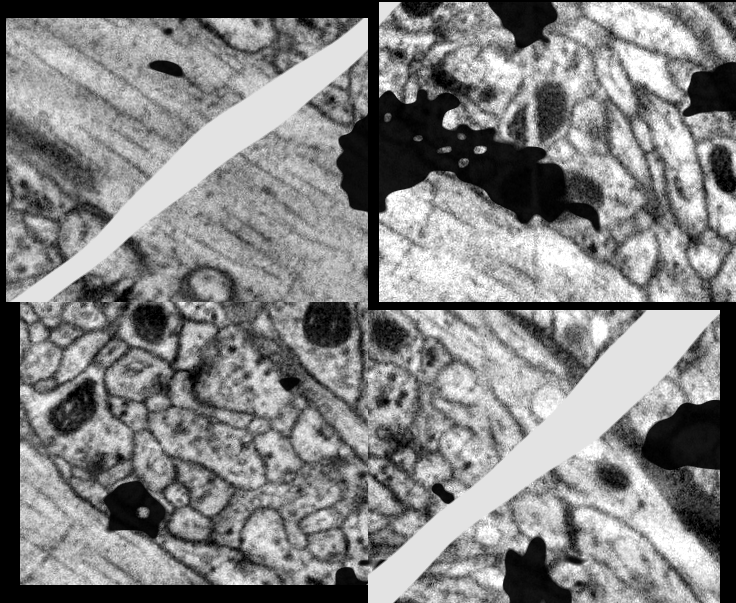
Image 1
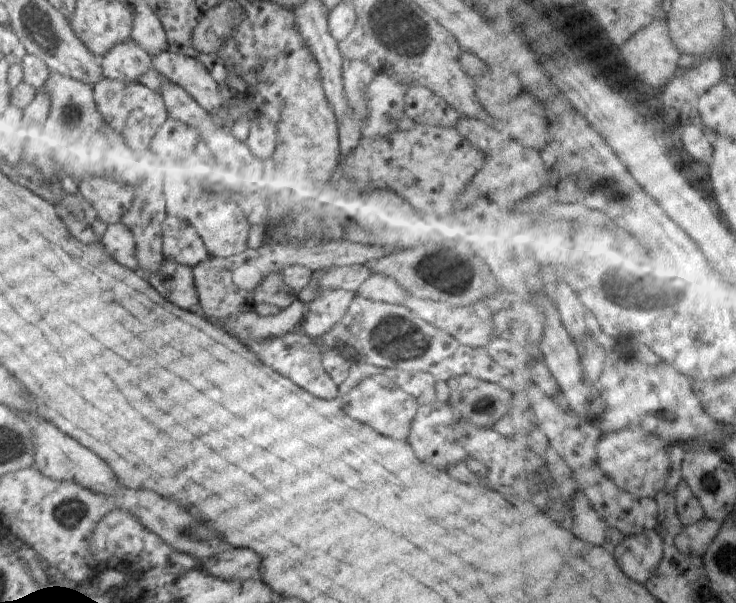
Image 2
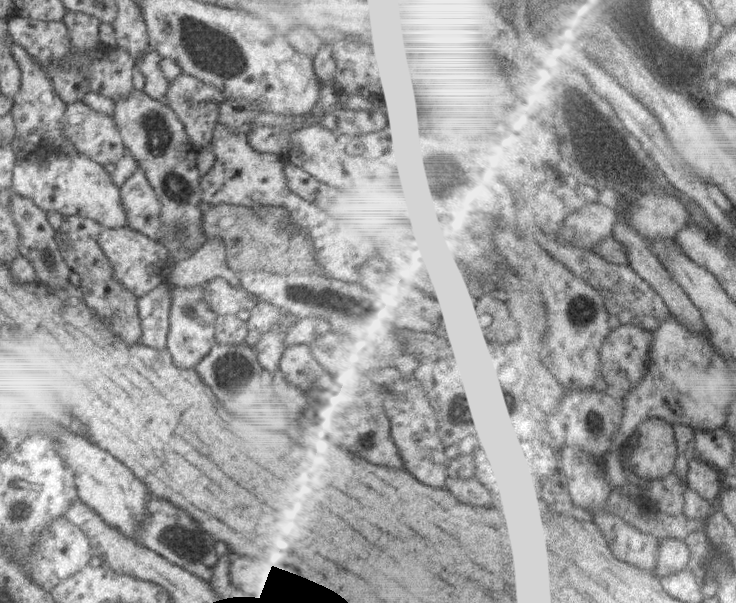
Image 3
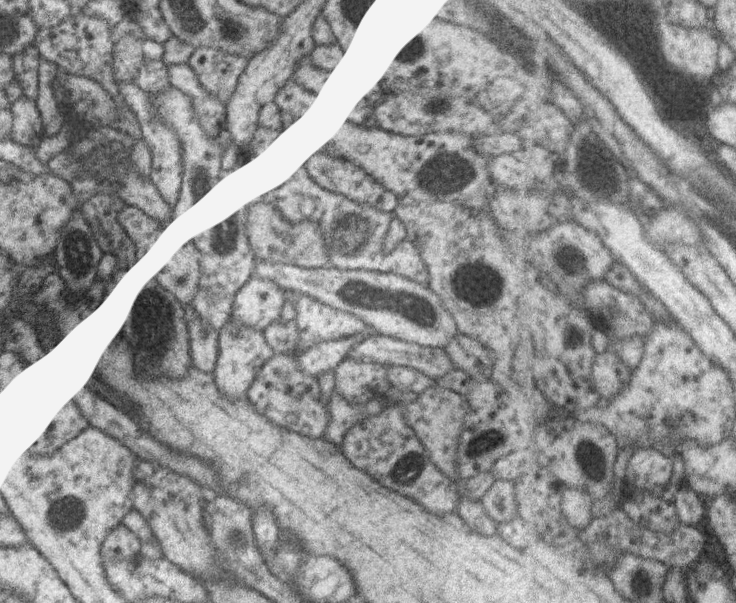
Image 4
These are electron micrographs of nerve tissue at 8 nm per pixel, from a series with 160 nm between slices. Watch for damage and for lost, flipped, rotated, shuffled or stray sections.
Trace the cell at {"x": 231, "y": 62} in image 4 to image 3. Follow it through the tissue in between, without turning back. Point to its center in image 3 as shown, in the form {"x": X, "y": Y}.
{"x": 197, "y": 104}

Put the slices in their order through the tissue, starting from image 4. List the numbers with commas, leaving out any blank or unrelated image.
4, 3, 2, 1

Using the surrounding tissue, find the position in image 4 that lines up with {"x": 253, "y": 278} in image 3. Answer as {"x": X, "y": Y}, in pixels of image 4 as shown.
{"x": 300, "y": 279}

